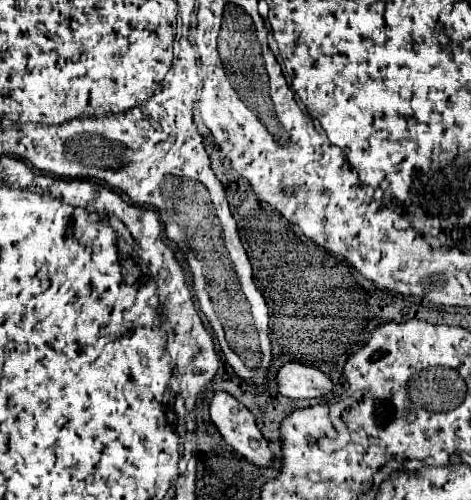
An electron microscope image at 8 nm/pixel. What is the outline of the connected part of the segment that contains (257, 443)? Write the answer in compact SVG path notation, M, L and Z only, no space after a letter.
M213 393L209 401L209 415L227 445L231 445L239 455L243 455L257 467L267 467L271 463L273 455L267 447L265 437L255 425L253 413L231 393Z

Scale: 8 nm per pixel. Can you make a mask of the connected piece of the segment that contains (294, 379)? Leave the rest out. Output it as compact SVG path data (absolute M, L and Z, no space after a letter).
M287 361L277 371L277 387L285 397L311 399L329 393L333 383L315 367L303 365L299 361Z

